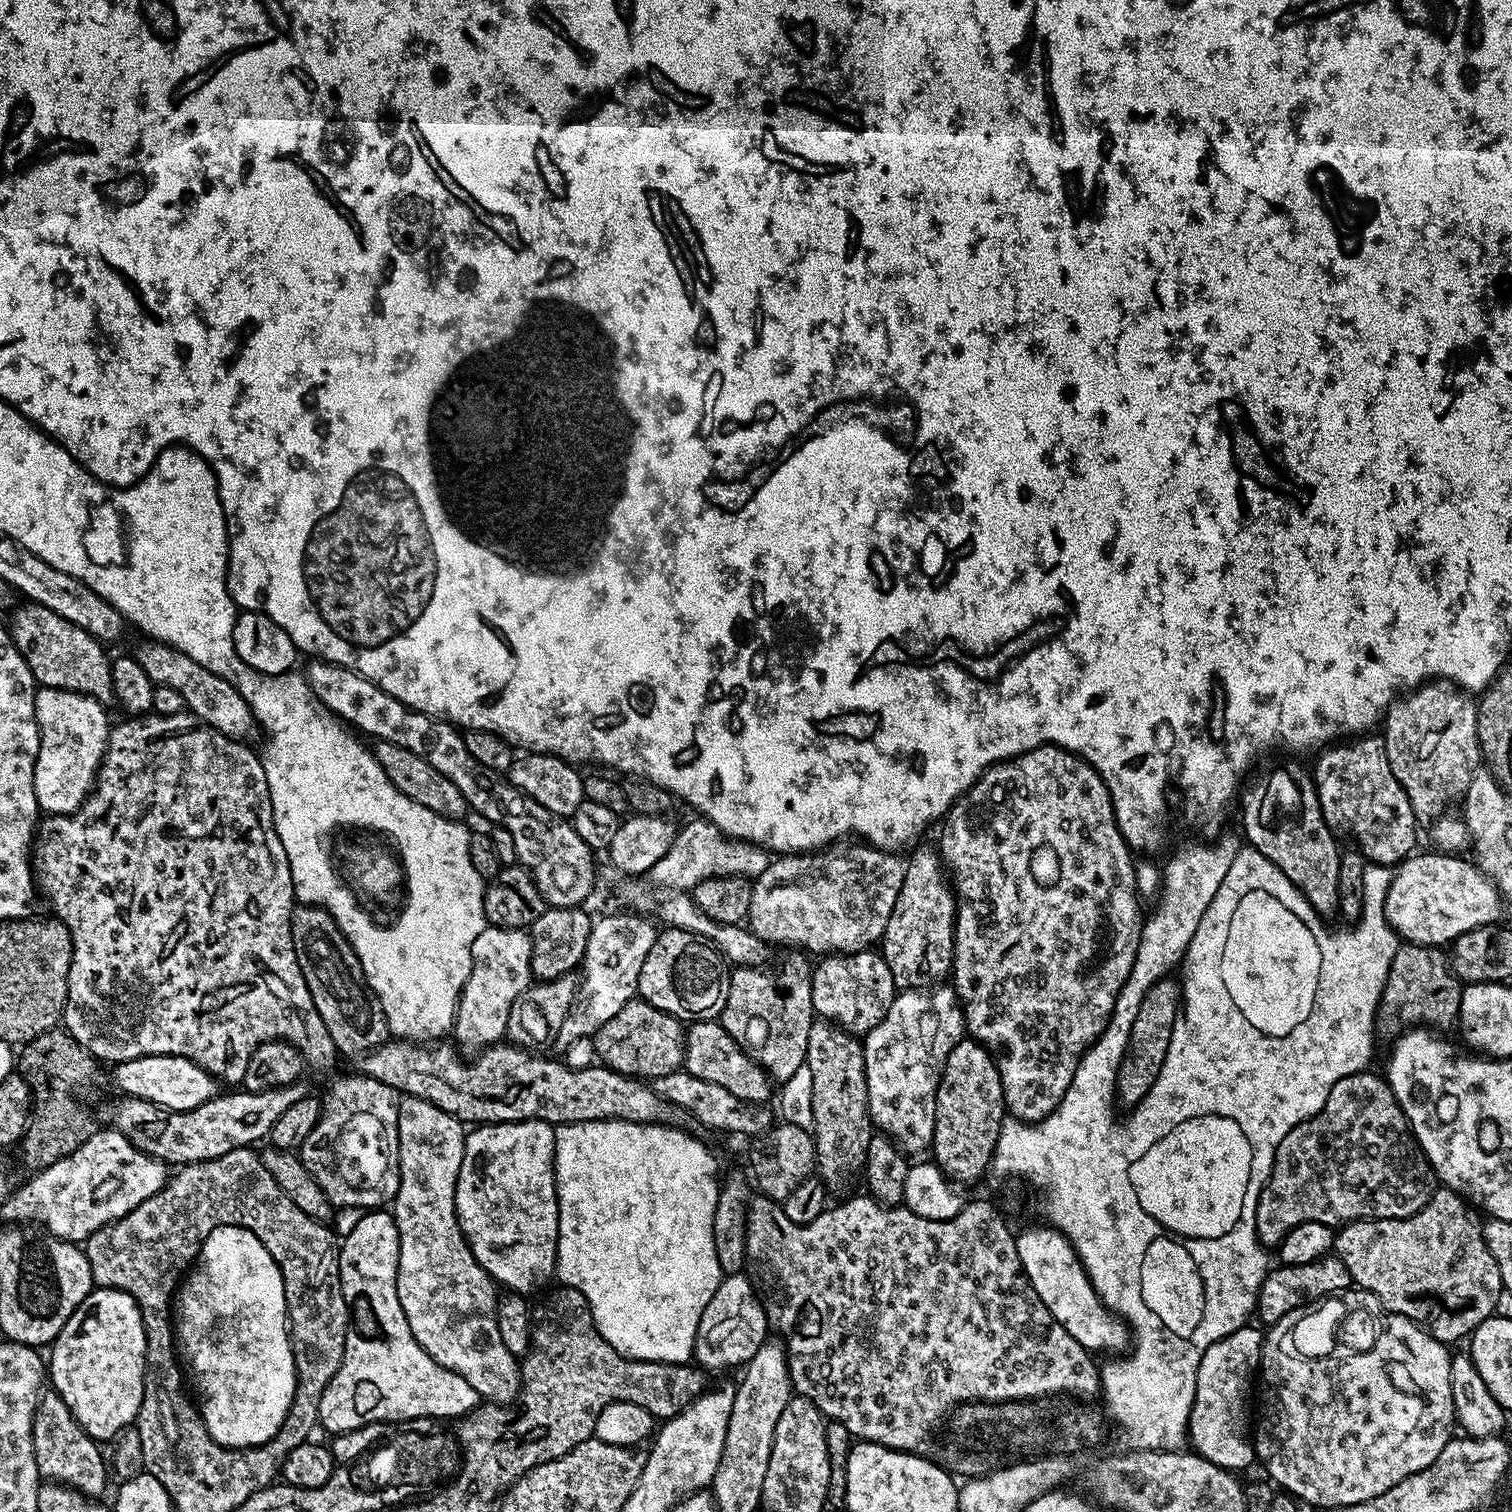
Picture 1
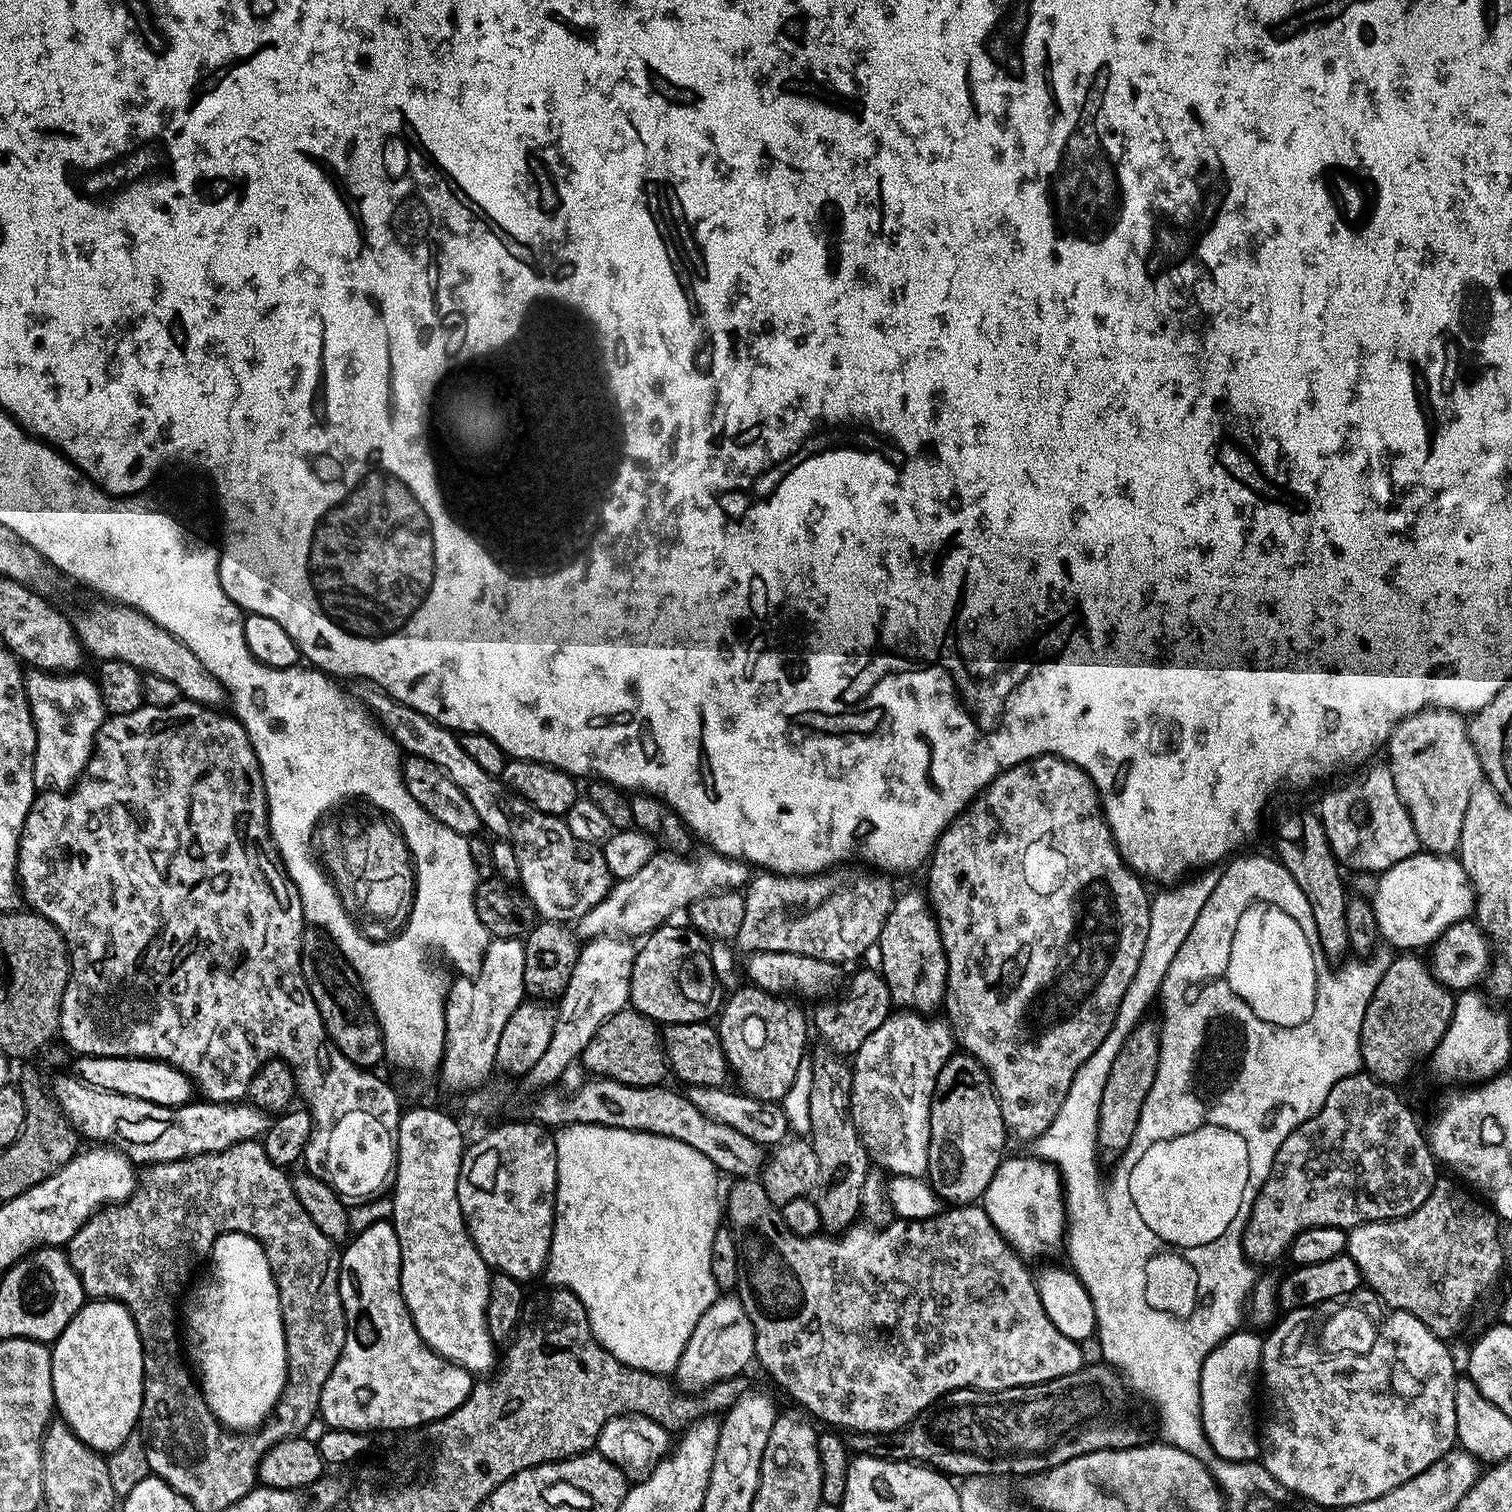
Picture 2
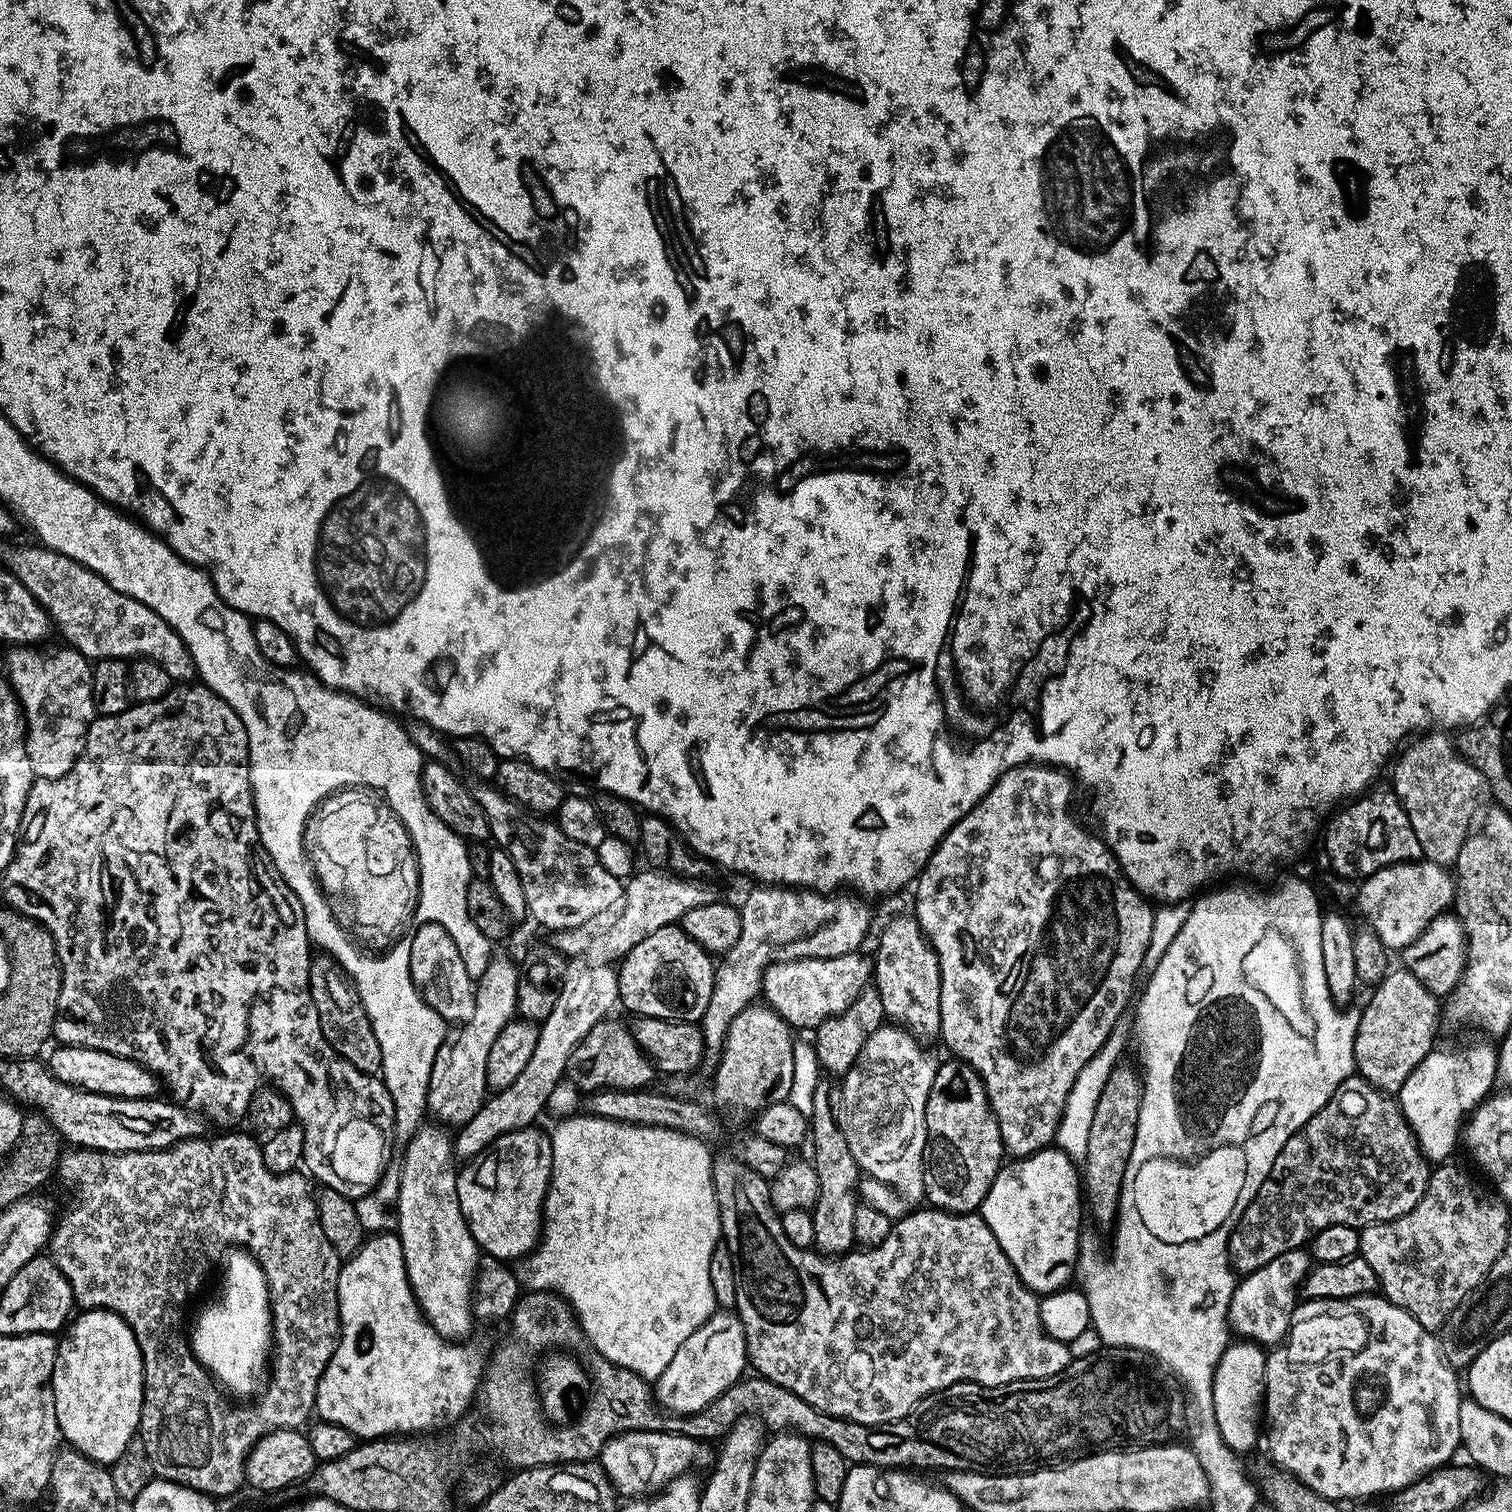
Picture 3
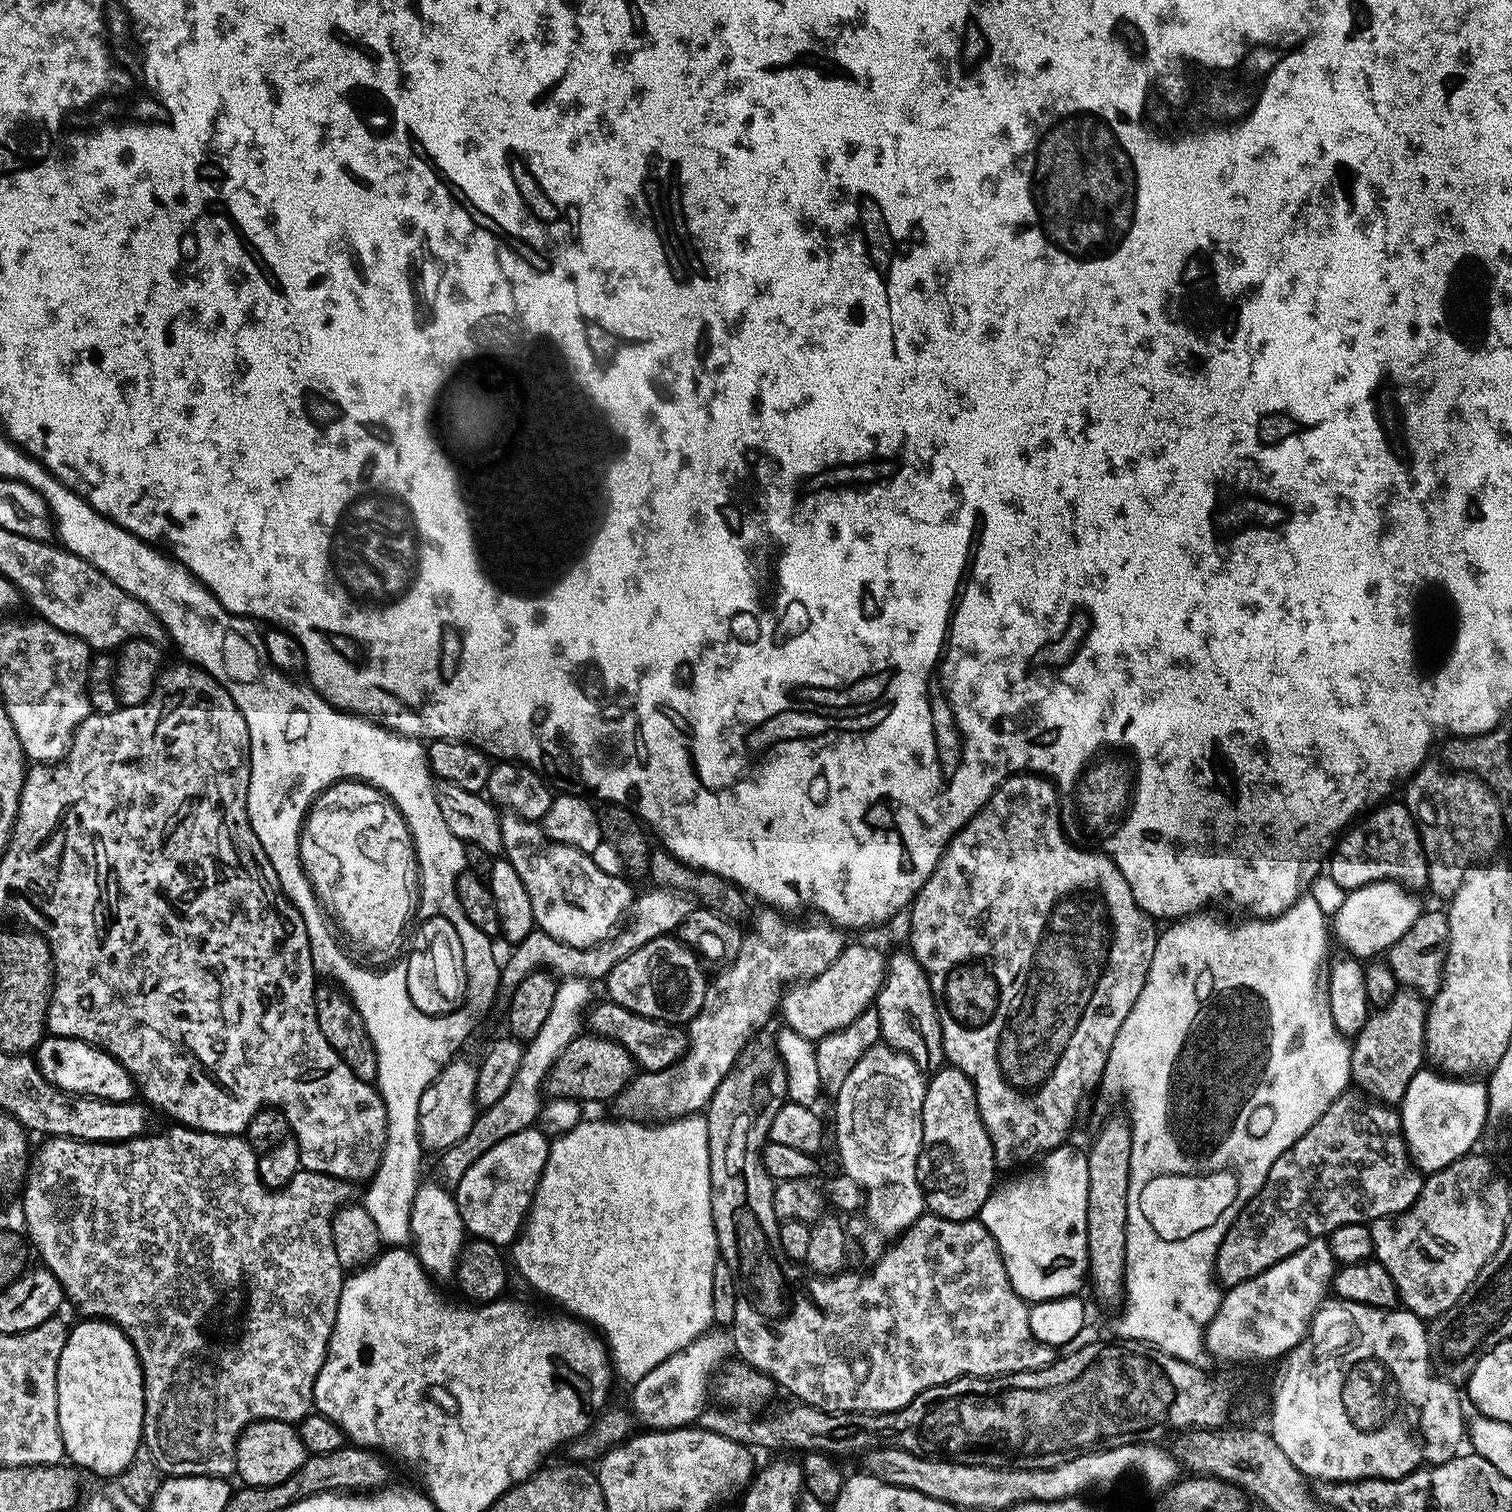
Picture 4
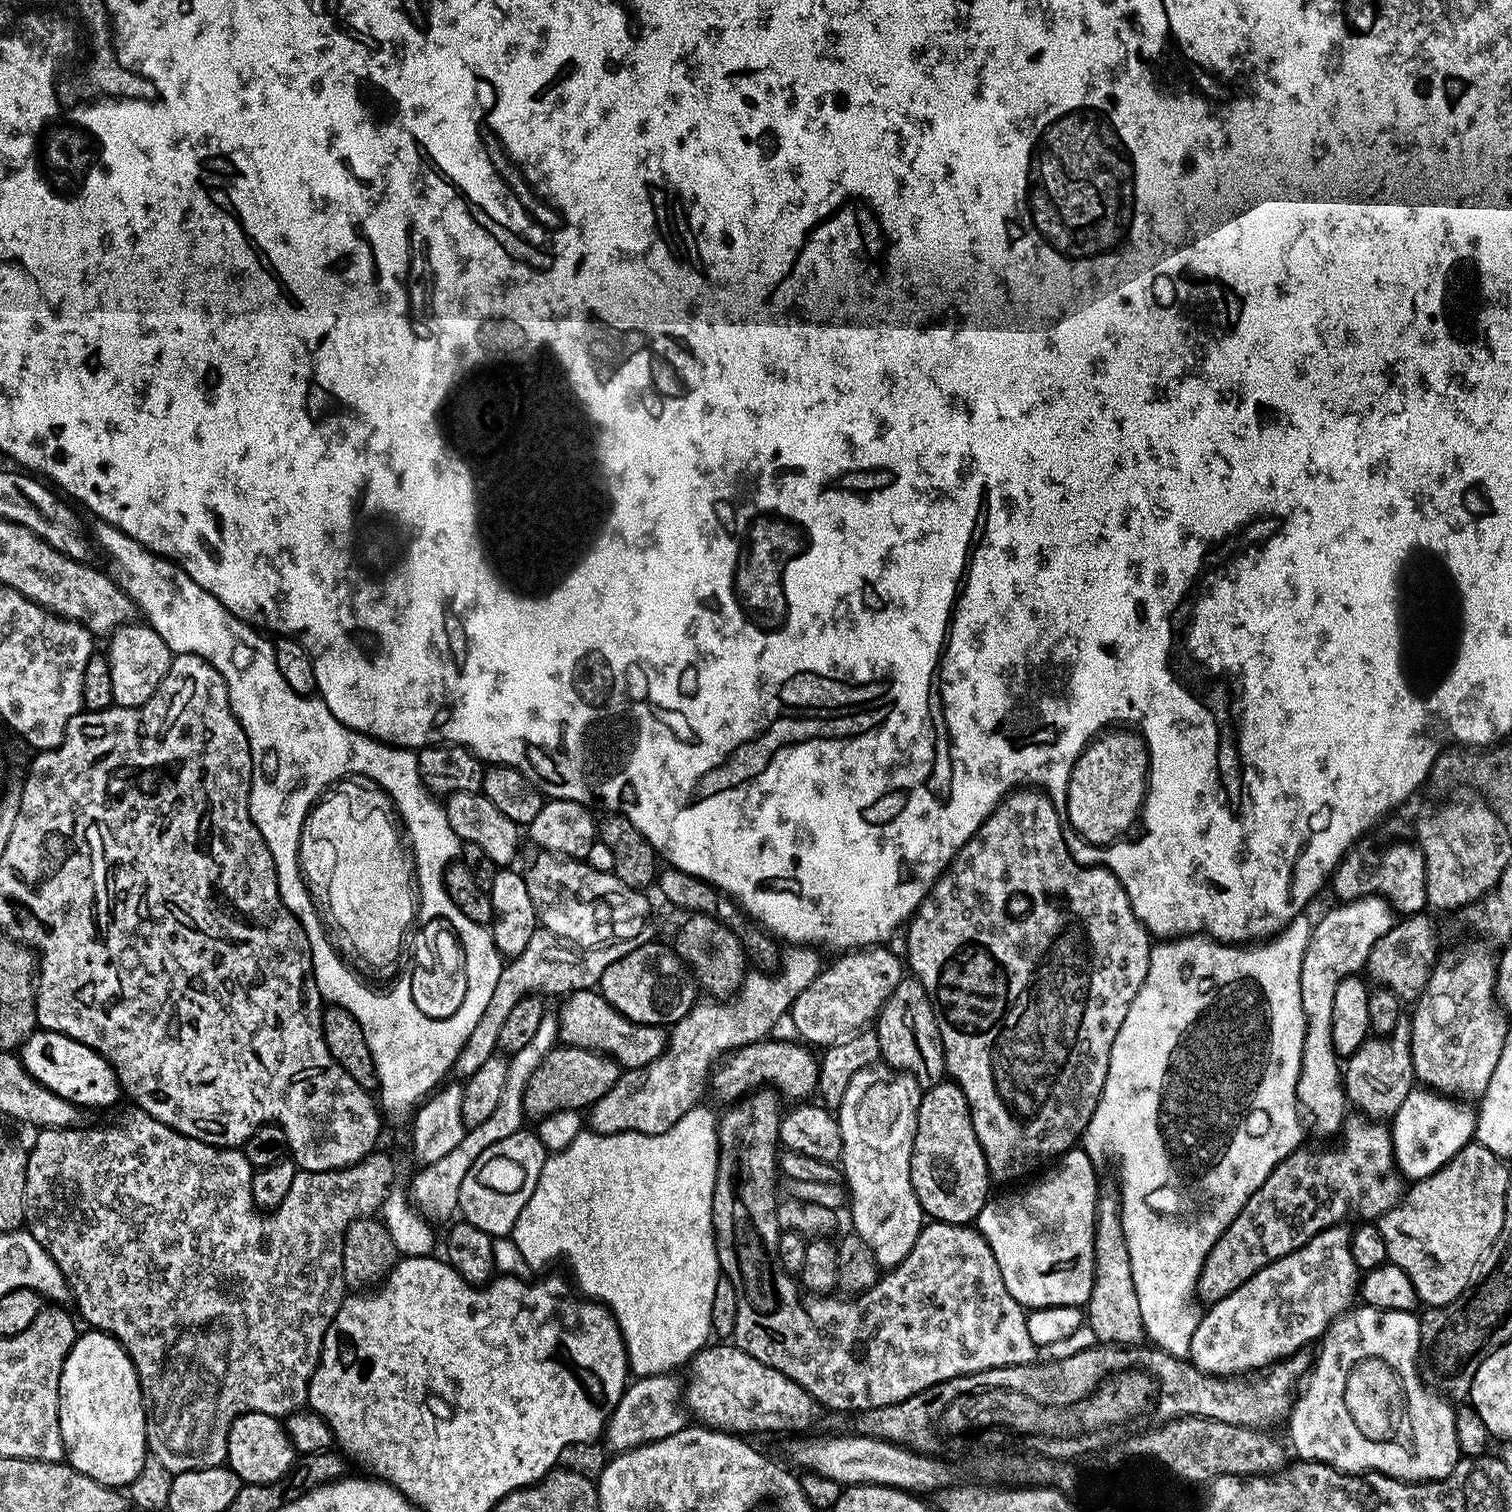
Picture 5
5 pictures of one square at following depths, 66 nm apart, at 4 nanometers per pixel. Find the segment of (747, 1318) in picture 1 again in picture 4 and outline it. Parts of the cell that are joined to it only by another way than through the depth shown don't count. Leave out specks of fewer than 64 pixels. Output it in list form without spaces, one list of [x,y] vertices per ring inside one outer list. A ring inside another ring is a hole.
[[[709,1330],[703,1336],[699,1336],[690,1346],[670,1354],[670,1358],[654,1366],[654,1370],[650,1370],[646,1378],[635,1381],[631,1385],[632,1404],[630,1403],[630,1408],[635,1419],[639,1423],[641,1420],[644,1423],[643,1427],[648,1430],[687,1428],[695,1425],[709,1403],[710,1389],[717,1375],[716,1367],[720,1363],[723,1365],[729,1359],[727,1356],[731,1357],[733,1352],[732,1337],[727,1331]]]

